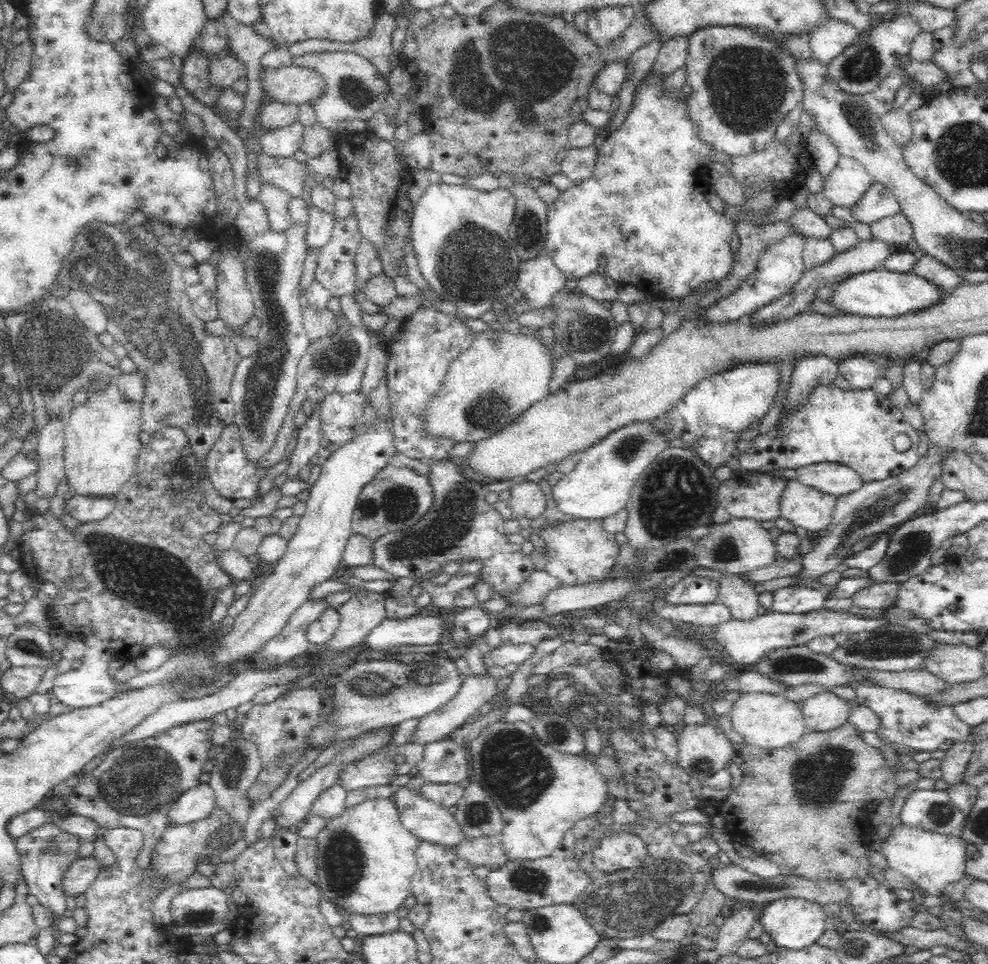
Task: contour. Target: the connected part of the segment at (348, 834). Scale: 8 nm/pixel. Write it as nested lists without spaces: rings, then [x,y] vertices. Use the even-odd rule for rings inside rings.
[[[369,796],[369,800],[362,802],[362,804],[356,804],[356,806],[347,807],[340,815],[331,817],[326,820],[326,826],[324,830],[320,830],[320,834],[316,838],[313,838],[316,842],[316,878],[317,886],[321,891],[321,895],[331,901],[335,906],[343,913],[346,912],[359,912],[360,914],[380,914],[385,911],[396,911],[400,909],[405,902],[405,899],[411,894],[411,878],[417,868],[416,849],[418,846],[418,840],[402,825],[400,821],[400,810],[396,807],[396,800],[388,797],[376,797]]]

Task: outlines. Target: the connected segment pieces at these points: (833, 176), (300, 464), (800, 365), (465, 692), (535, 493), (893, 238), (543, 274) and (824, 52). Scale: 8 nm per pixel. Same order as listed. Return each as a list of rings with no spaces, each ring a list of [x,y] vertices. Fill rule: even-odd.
[[[839,156],[834,170],[825,180],[823,194],[832,204],[849,208],[872,182],[865,166],[850,156]]]
[[[320,408],[314,410],[310,418],[300,426],[297,436],[297,445],[290,455],[290,468],[284,472],[289,479],[298,478],[298,472],[316,460],[316,454],[322,449],[320,445],[322,434],[320,418],[318,418]]]
[[[822,354],[798,358],[793,365],[787,396],[783,399],[784,408],[804,403],[805,396],[817,383],[832,383],[839,373],[837,369],[838,361]]]
[[[489,674],[485,677],[476,677],[476,675],[468,675],[460,682],[459,690],[446,704],[439,706],[436,710],[419,718],[416,732],[412,734],[410,742],[414,744],[426,745],[428,743],[436,742],[438,739],[446,739],[448,734],[454,732],[456,728],[465,724],[465,720],[471,715],[474,715],[486,702],[497,695],[497,679]]]
[[[524,480],[510,488],[507,500],[512,512],[525,516],[533,521],[546,509],[546,496],[536,482]]]
[[[898,212],[894,216],[885,216],[872,222],[871,234],[876,240],[880,240],[891,247],[910,243],[914,240],[912,237],[912,225],[908,219]]]
[[[542,253],[530,261],[520,263],[515,287],[526,295],[528,307],[542,309],[548,307],[558,296],[562,296],[566,282],[554,261]]]
[[[826,18],[822,24],[818,24],[811,33],[809,33],[809,45],[813,52],[813,58],[828,64],[832,58],[836,58],[852,38],[856,38],[858,30],[853,24]]]

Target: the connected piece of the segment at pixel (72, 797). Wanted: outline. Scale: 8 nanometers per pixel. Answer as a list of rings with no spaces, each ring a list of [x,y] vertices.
[[[197,720],[170,728],[157,737],[131,742],[114,751],[106,751],[99,759],[100,766],[85,774],[81,782],[66,798],[65,805],[70,814],[88,818],[96,822],[97,834],[94,841],[92,860],[100,865],[100,870],[111,867],[116,855],[105,843],[105,833],[116,828],[135,829],[141,833],[143,846],[135,858],[136,868],[144,871],[150,863],[152,846],[162,838],[169,826],[167,813],[186,790],[200,782],[201,770],[209,760],[213,748],[210,741],[211,720]]]

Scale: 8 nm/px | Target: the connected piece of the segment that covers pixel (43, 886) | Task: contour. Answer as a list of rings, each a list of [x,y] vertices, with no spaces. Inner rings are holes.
[[[44,824],[44,827],[32,830],[30,834],[16,839],[15,843],[21,858],[21,874],[25,878],[27,893],[34,895],[38,903],[52,913],[49,928],[52,929],[52,937],[58,942],[57,938],[62,933],[59,929],[59,920],[64,917],[62,914],[67,908],[67,898],[64,897],[61,888],[62,875],[66,872],[66,868],[78,858],[80,845],[78,839],[62,832],[54,824]]]

